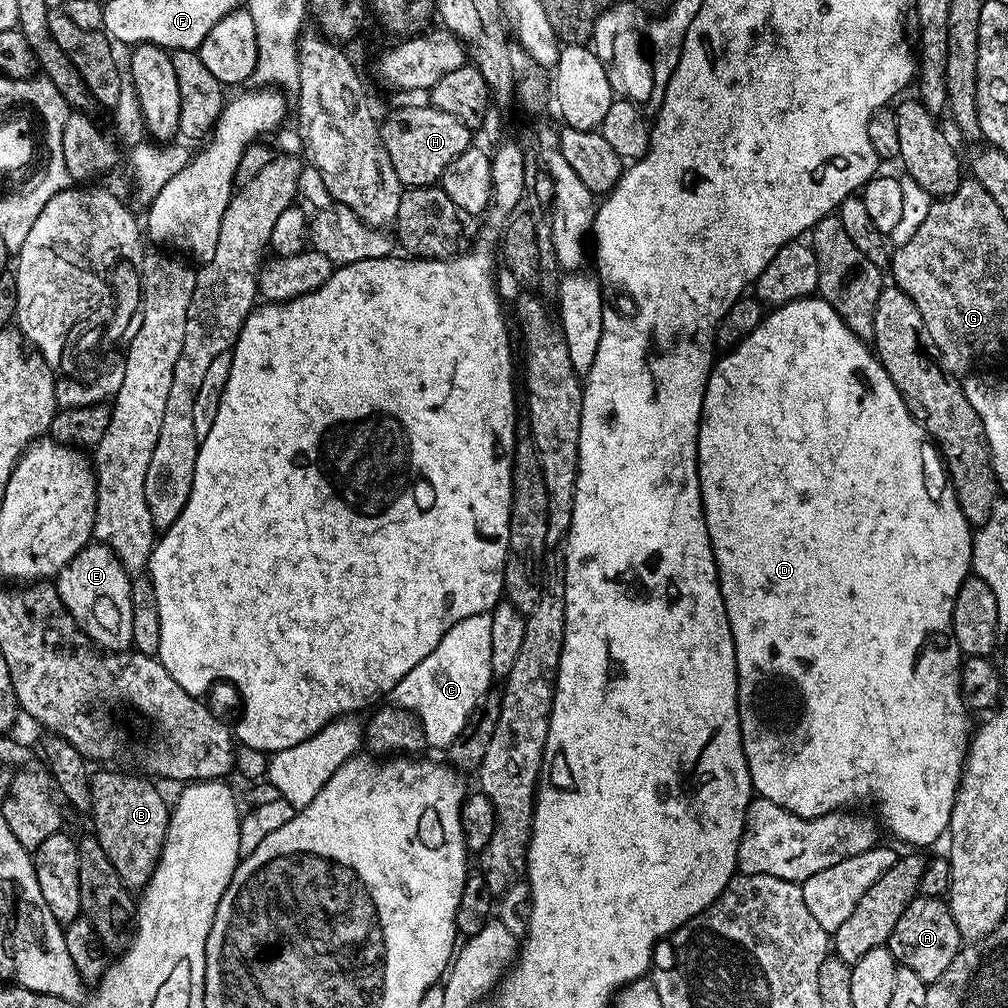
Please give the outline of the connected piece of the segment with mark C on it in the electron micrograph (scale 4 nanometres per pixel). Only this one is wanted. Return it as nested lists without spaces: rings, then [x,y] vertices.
[[[483,612],[462,618],[462,622],[450,626],[442,642],[438,642],[438,646],[434,646],[434,650],[430,650],[430,654],[426,654],[426,658],[422,658],[414,670],[410,670],[410,674],[406,674],[406,678],[402,678],[402,682],[398,682],[390,694],[391,703],[410,710],[419,718],[424,739],[431,747],[433,744],[440,750],[447,749],[448,744],[462,734],[476,703],[483,700],[493,687],[494,677],[490,666],[491,621],[491,615]]]

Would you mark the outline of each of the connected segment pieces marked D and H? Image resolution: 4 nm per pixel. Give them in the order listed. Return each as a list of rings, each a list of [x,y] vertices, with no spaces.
[[[805,298],[792,300],[788,304],[773,307],[745,340],[741,340],[735,348],[725,351],[724,357],[717,359],[712,366],[712,373],[708,375],[708,385],[704,391],[702,414],[700,415],[700,429],[698,430],[698,454],[696,465],[700,475],[700,497],[704,503],[704,517],[712,543],[712,553],[716,559],[716,573],[720,579],[722,602],[726,606],[726,614],[730,622],[730,630],[736,647],[736,705],[740,719],[740,737],[742,750],[746,754],[746,762],[750,770],[750,778],[755,795],[762,800],[774,802],[774,806],[782,806],[782,810],[790,810],[790,814],[809,820],[815,816],[825,816],[831,812],[856,806],[859,800],[872,799],[880,807],[879,819],[900,840],[908,844],[932,844],[941,835],[948,831],[948,823],[954,810],[956,795],[960,789],[960,779],[964,773],[964,762],[968,758],[970,733],[974,724],[968,721],[970,709],[964,702],[964,695],[960,693],[960,669],[962,667],[962,653],[958,642],[952,633],[952,611],[954,602],[958,598],[958,590],[962,582],[967,580],[972,572],[972,537],[973,525],[969,524],[966,514],[962,514],[962,506],[958,506],[956,491],[952,489],[952,481],[944,470],[944,461],[932,442],[932,437],[924,431],[915,418],[910,414],[902,394],[898,394],[898,386],[890,382],[890,374],[880,364],[880,358],[865,341],[859,340],[848,329],[844,319],[826,301],[819,298]]]
[[[428,102],[412,104],[409,108],[396,108],[385,120],[383,117],[380,124],[380,140],[386,154],[390,154],[394,174],[398,174],[404,188],[436,184],[443,177],[446,166],[450,166],[458,154],[473,147],[472,136],[473,129],[454,118],[454,114],[446,114],[446,110],[433,108]]]

